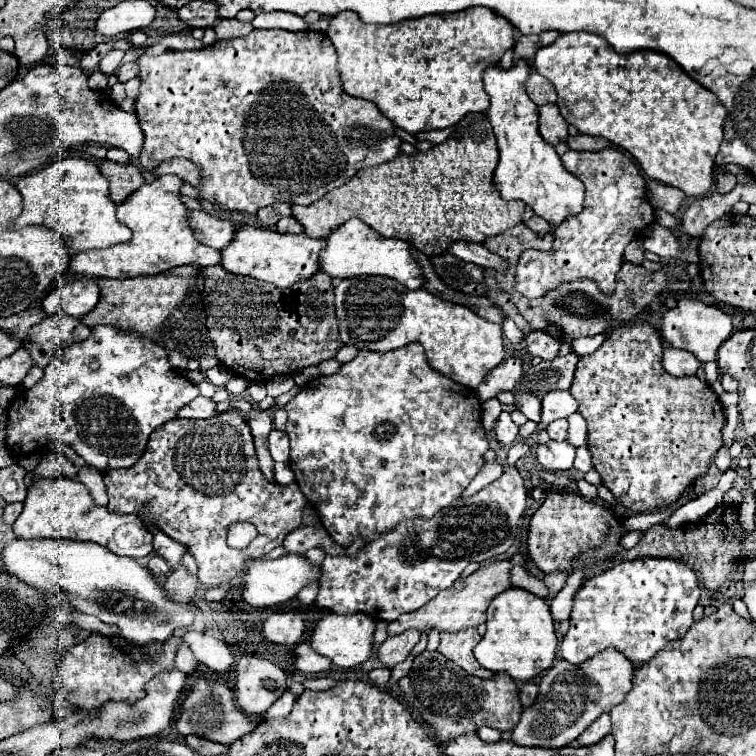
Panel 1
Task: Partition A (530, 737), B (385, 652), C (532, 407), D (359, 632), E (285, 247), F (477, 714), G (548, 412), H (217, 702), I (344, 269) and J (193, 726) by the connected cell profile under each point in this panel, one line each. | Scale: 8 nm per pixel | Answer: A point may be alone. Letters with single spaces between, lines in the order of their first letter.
A
B
C
D
E
F
G
H J
I

